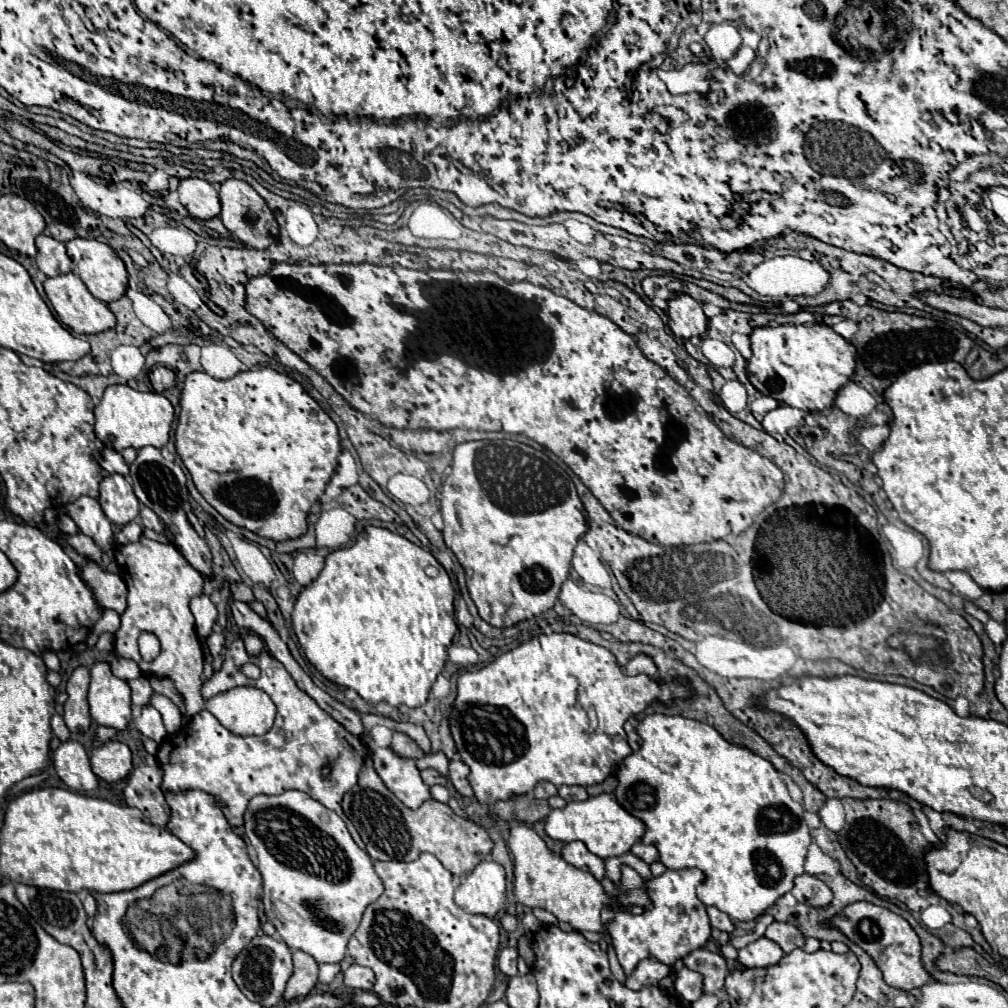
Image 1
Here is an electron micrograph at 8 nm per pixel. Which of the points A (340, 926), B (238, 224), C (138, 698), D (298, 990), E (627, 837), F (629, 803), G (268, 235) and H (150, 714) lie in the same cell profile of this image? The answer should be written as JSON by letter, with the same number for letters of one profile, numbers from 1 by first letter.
{"A":1,"B":2,"C":3,"D":4,"E":5,"F":6,"G":2,"H":7}

